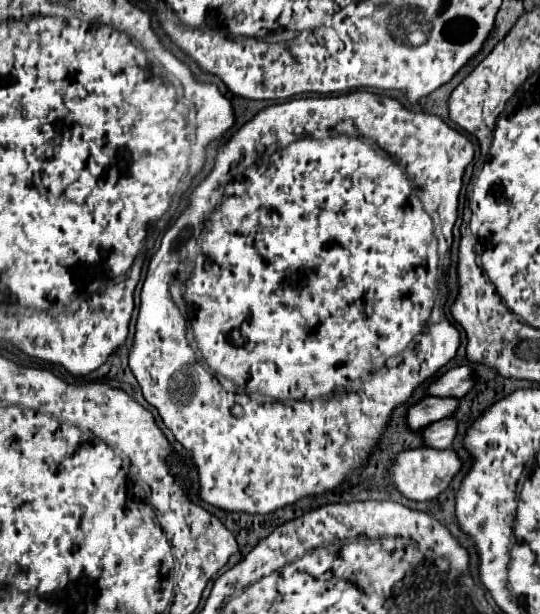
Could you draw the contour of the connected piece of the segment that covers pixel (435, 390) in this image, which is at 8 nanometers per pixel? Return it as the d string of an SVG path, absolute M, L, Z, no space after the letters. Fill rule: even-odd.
M458 366L458 368L448 370L446 374L442 374L436 382L432 382L428 388L428 394L462 398L474 388L474 384L476 384L476 380L472 376L472 368L470 366Z

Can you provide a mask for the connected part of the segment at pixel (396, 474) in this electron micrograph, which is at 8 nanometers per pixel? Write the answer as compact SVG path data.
M416 448L416 450L406 450L400 452L394 460L394 468L390 472L392 484L412 500L434 500L440 496L452 482L452 478L462 470L462 460L458 454L450 450L432 450L432 448Z

